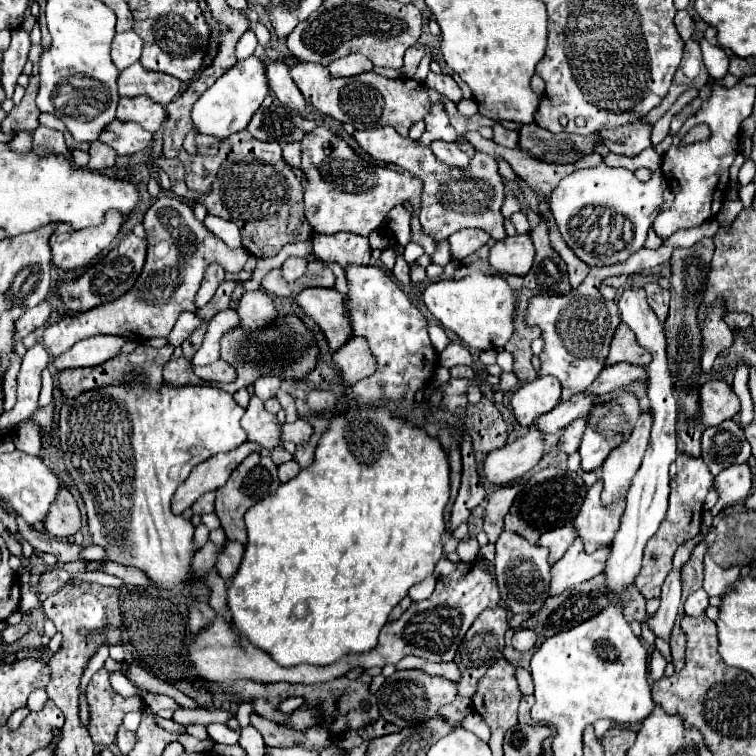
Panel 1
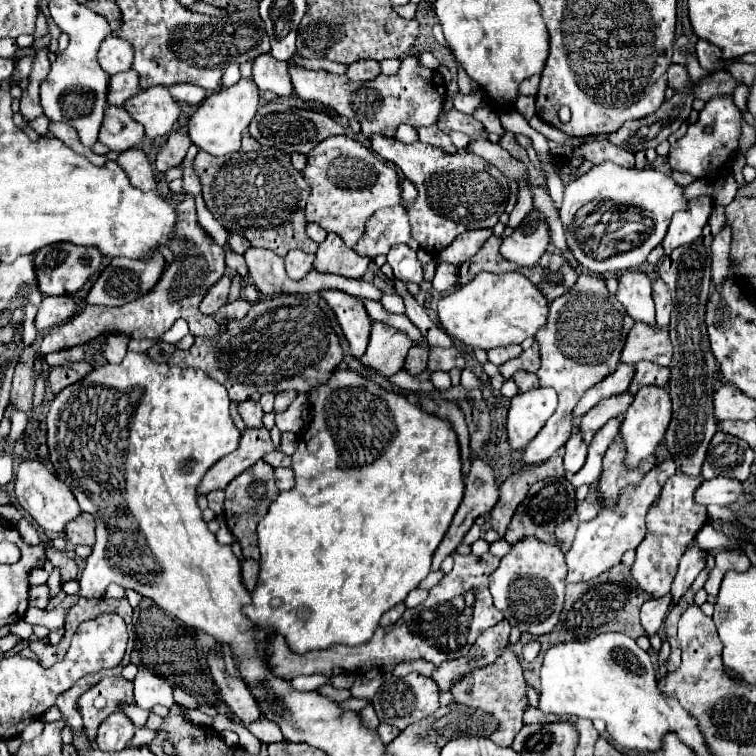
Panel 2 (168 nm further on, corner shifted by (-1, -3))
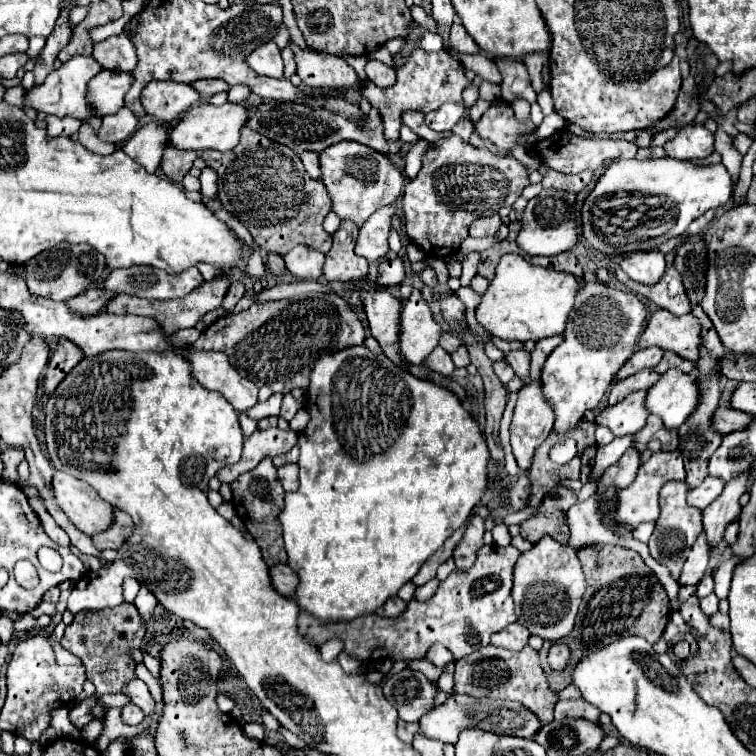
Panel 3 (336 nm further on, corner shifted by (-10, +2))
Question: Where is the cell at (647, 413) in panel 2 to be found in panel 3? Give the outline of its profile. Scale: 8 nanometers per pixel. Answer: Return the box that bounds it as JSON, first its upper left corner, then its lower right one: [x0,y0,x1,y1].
[646,368,700,428]

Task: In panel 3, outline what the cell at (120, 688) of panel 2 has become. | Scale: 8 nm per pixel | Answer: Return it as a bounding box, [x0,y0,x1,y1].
[70,696,100,728]

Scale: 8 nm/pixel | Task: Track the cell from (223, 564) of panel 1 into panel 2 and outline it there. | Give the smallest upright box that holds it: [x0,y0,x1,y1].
[241,559,259,591]

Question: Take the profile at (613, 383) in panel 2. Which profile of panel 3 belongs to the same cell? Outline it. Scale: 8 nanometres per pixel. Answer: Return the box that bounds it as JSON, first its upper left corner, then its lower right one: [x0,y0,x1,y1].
[614,346,664,382]

